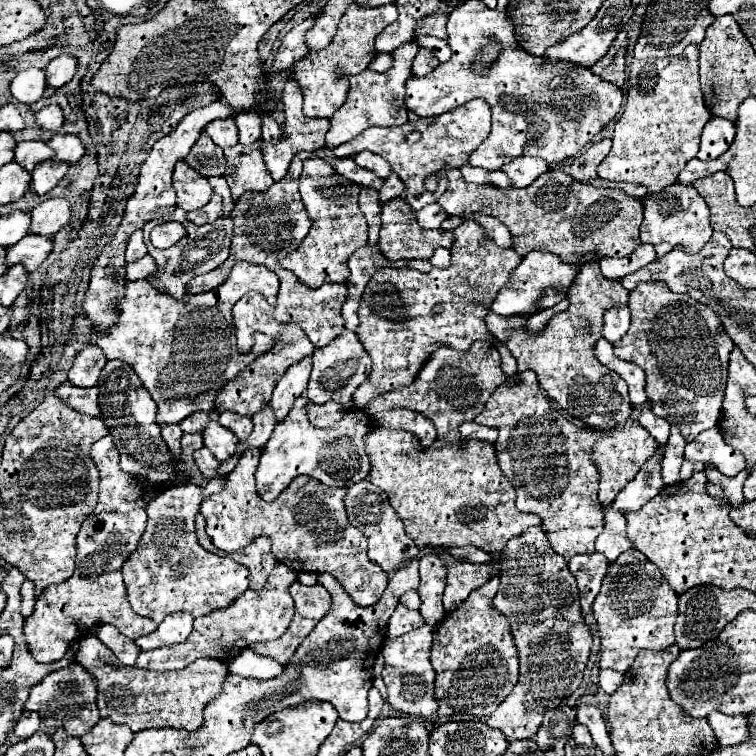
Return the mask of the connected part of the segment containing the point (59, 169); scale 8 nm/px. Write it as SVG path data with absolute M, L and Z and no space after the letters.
M46 160L39 163L33 169L33 183L31 183L31 191L33 193L41 193L41 191L51 191L69 171L69 163L57 163L57 161Z

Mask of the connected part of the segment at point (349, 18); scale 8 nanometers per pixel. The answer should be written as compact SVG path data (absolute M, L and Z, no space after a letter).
M394 3L383 5L383 7L375 7L375 9L365 9L365 7L357 7L351 5L347 9L347 13L343 15L337 35L331 41L331 45L327 45L321 51L311 51L309 55L305 55L303 59L299 59L293 67L291 67L291 77L297 81L297 85L301 87L303 94L303 113L307 117L331 117L347 99L347 91L349 91L349 83L347 77L337 79L335 71L345 71L351 75L359 75L363 69L367 69L367 65L373 61L373 57L377 55L375 51L375 37L381 33L383 27L387 27L398 18L398 10Z

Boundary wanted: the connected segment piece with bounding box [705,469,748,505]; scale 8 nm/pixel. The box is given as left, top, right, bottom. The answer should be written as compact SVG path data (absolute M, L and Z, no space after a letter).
M707 469L705 475L707 475L709 481L715 481L717 485L723 487L723 491L727 493L727 497L729 497L729 501L731 501L733 505L737 505L737 503L741 505L741 501L743 501L743 483L745 483L748 477L746 470L741 471L735 477L727 477L719 475L717 469Z

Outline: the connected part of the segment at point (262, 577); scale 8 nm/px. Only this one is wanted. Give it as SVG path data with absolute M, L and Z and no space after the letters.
M267 537L253 539L247 547L235 551L231 555L231 559L239 561L241 565L245 565L249 569L249 573L251 573L249 589L263 589L271 569L277 565L275 557L271 555L271 539L267 539Z

